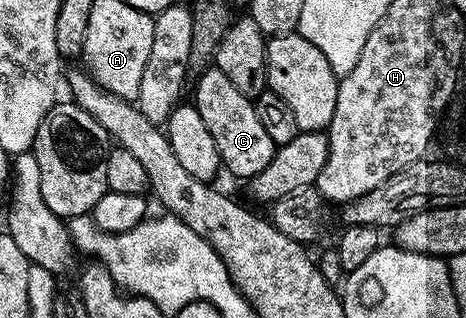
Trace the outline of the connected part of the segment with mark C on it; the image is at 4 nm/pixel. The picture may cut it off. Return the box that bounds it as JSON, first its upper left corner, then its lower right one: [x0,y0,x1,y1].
[194,67,277,178]

